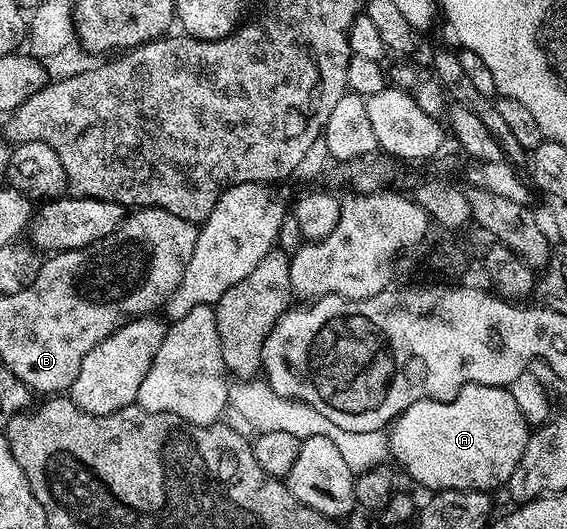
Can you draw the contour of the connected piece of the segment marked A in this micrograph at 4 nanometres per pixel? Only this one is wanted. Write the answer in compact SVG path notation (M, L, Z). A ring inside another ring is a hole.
M468 382L446 402L421 400L389 426L389 454L419 486L436 490L486 490L506 487L525 456L529 423L510 389Z

